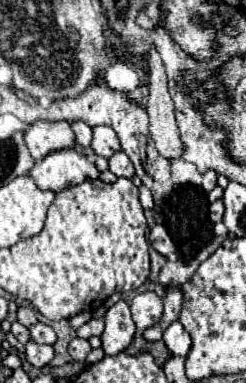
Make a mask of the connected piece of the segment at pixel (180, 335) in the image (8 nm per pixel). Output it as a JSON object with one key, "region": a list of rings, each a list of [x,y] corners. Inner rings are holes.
{"region":[[[174,321],[174,323],[164,331],[164,343],[166,343],[166,347],[168,347],[168,351],[170,351],[172,355],[186,357],[190,345],[192,345],[192,339],[190,339],[188,331],[182,327],[182,323],[180,323],[180,321]]]}

